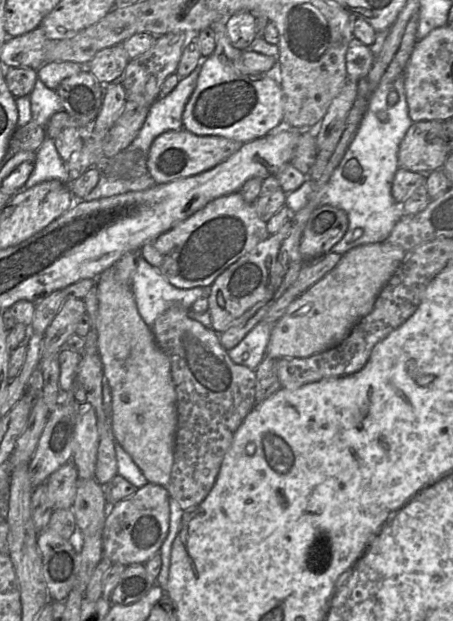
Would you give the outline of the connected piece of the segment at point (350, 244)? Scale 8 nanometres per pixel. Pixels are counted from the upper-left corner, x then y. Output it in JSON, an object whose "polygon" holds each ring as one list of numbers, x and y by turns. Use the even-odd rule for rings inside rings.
{"polygon":[[399,75,393,83,379,84,369,100,367,111,352,142,332,173,322,198,322,205,344,210,349,220,347,232,332,247,332,252,343,255,361,245,386,241,390,235,402,215,401,207,391,193,395,173,400,167,398,152,412,123,408,114,403,75],[392,89,398,92,399,99,395,105,389,106,387,97],[380,111,387,113,386,121,378,119]]}

